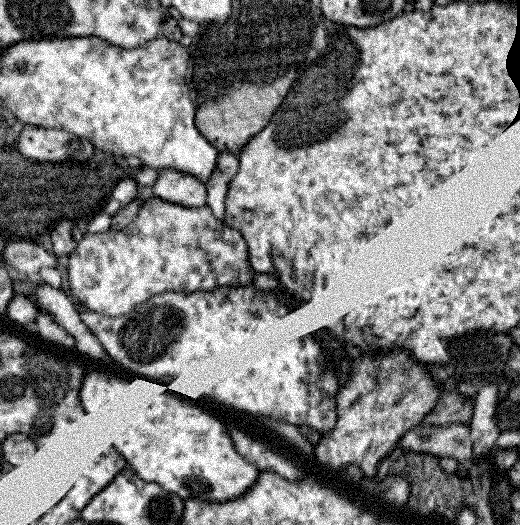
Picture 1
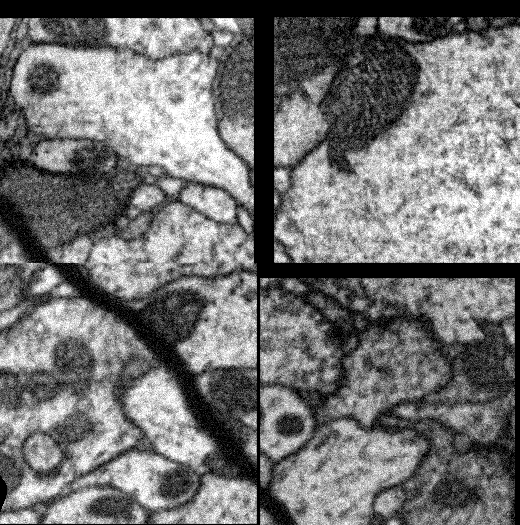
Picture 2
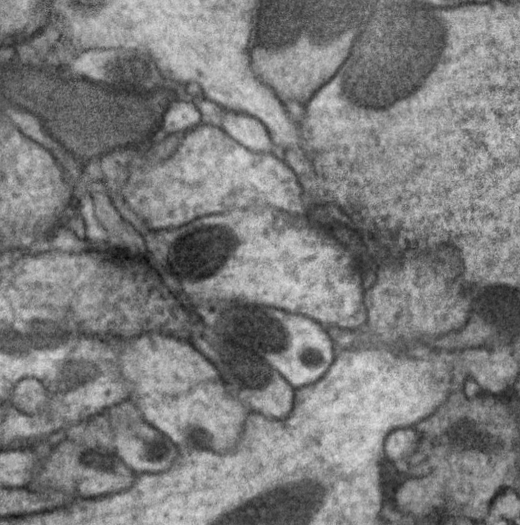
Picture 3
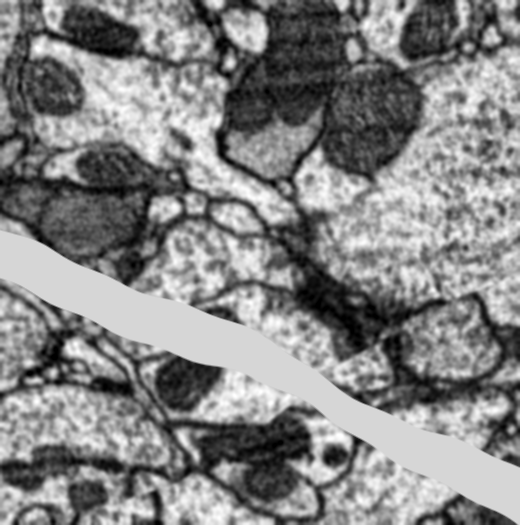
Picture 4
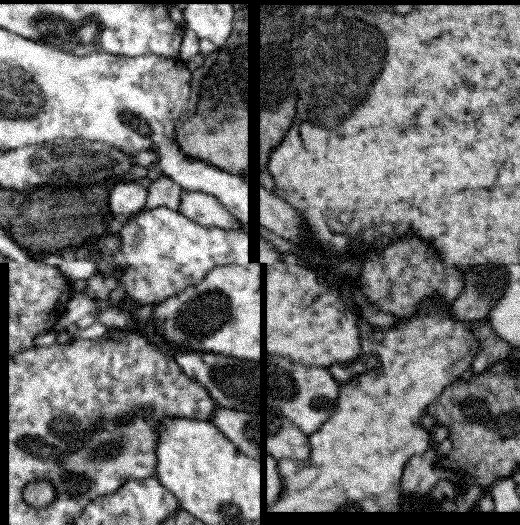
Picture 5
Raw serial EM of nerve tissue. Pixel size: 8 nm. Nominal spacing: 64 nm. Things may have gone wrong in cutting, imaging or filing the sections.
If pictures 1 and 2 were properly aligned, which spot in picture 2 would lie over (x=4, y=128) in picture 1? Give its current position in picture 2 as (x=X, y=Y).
(x=23, y=138)

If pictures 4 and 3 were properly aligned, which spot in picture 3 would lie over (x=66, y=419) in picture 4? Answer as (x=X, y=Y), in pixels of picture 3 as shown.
(x=72, y=290)

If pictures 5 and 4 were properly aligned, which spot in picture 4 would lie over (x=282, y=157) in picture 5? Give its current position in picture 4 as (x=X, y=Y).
(x=308, y=166)

